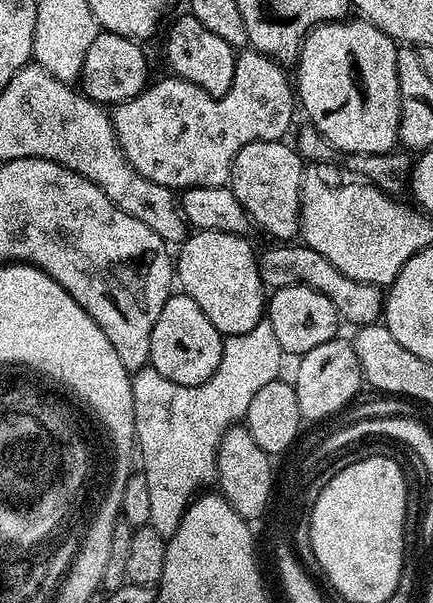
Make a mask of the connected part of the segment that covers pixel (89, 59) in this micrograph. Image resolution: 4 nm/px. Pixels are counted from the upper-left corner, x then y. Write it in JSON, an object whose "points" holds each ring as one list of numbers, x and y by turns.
{"points":[[99,31,92,46,88,46,88,54,84,54,84,66,80,77,82,95,103,106,122,104,139,96,148,87,148,81,151,79,150,64,146,61,146,52,142,48,145,47,137,40]]}

